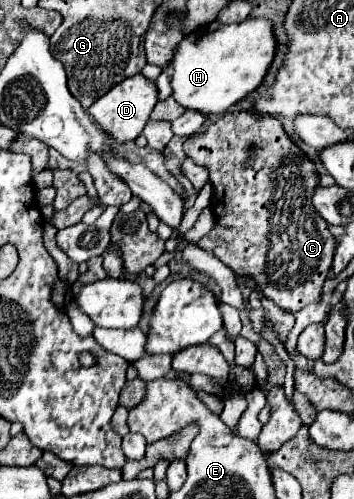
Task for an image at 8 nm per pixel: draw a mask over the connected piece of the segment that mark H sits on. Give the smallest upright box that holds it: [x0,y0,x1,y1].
[171,17,275,115]

